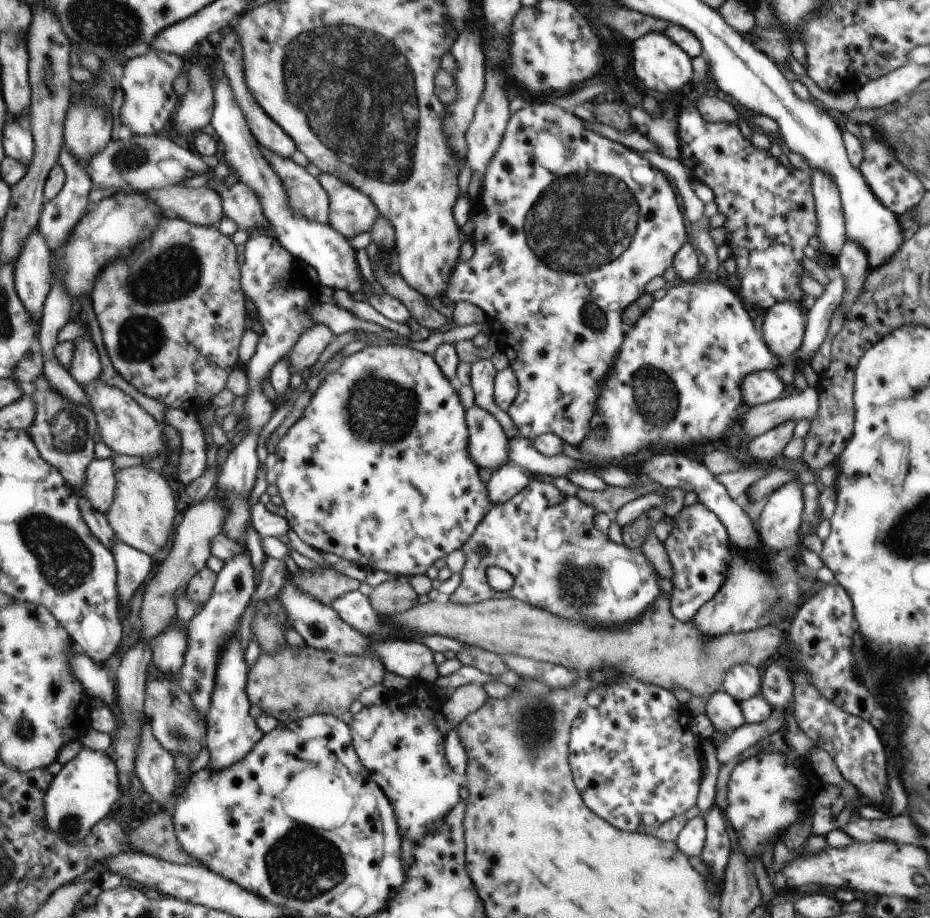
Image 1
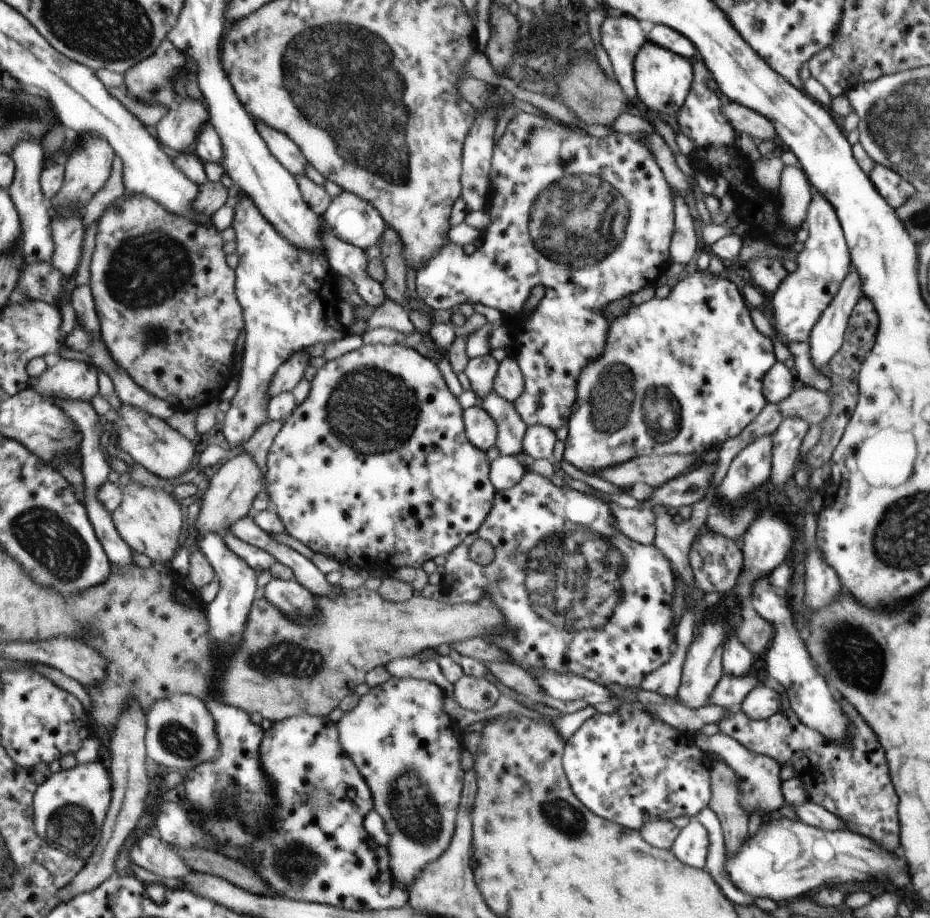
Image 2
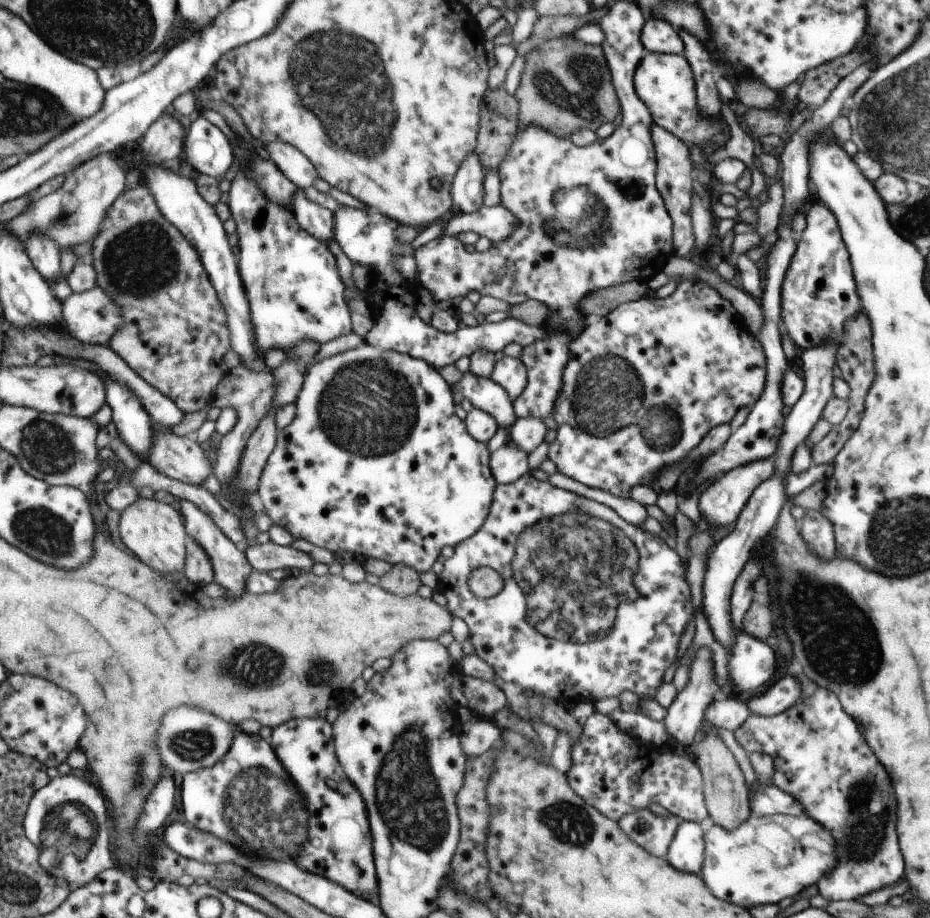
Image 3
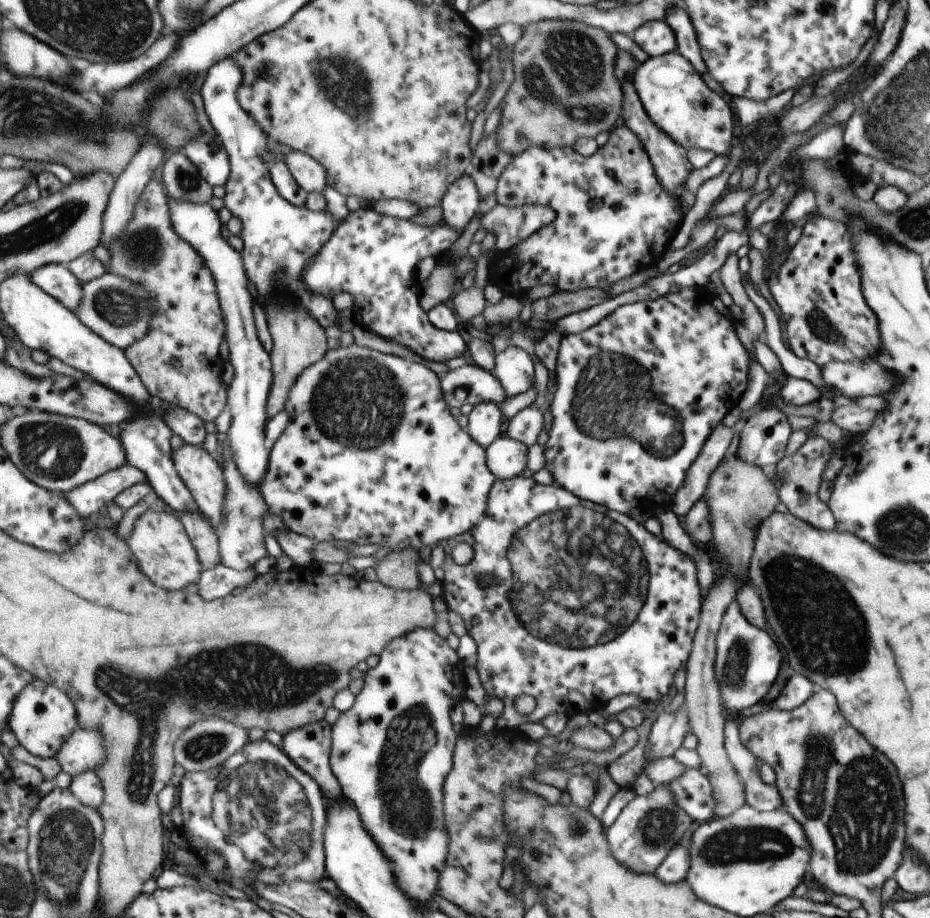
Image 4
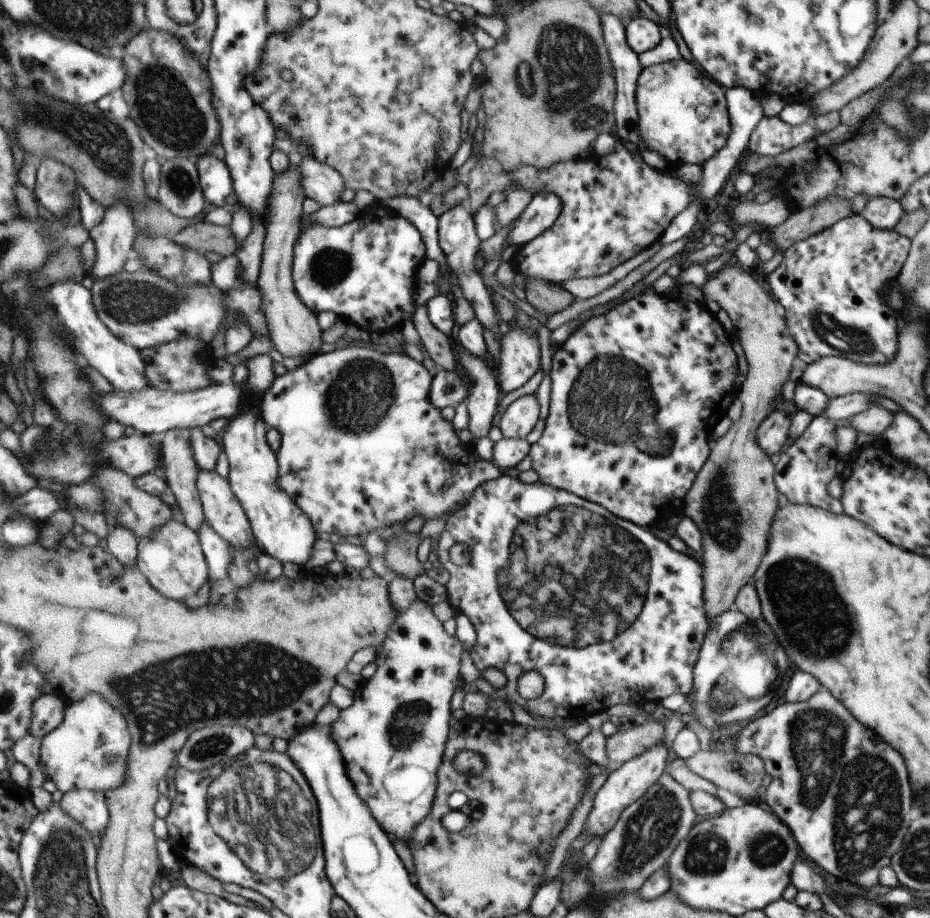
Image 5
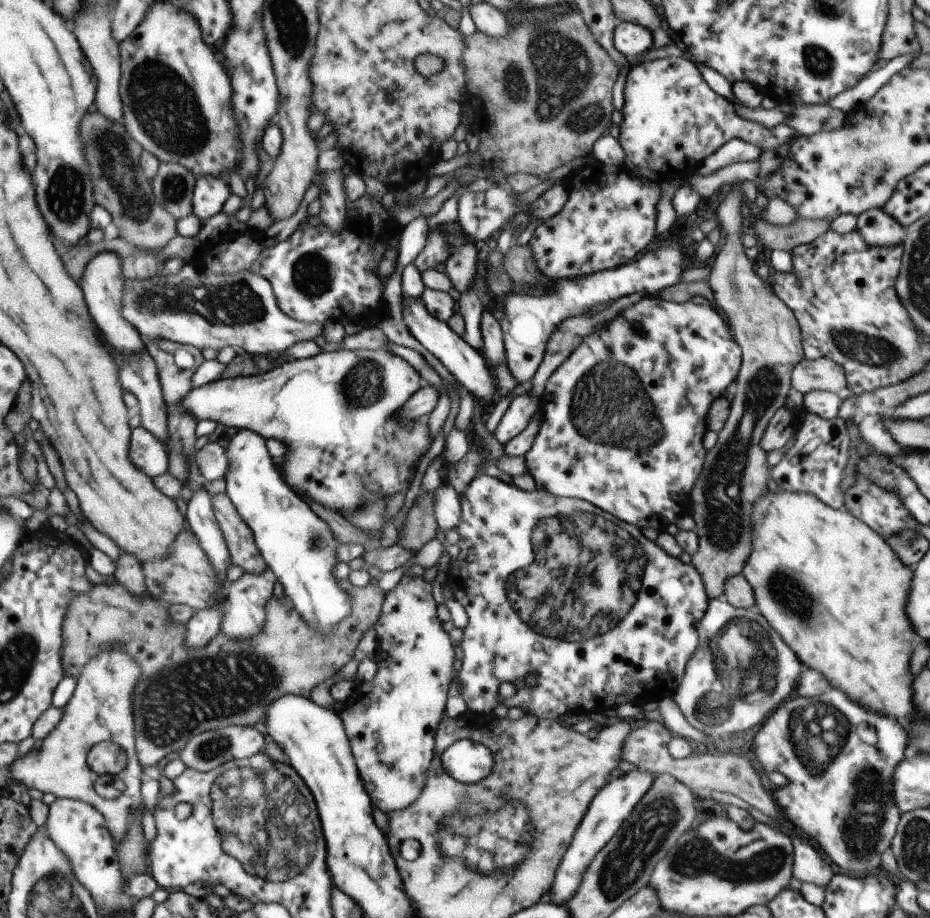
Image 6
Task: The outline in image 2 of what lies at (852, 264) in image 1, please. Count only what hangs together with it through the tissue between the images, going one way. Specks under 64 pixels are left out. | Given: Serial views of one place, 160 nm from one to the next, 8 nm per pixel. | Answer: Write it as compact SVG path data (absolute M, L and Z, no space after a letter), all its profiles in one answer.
M851 266L840 290L812 328L809 344L809 360L815 370L828 366L829 360L839 351L842 337L853 306L861 299L857 272Z

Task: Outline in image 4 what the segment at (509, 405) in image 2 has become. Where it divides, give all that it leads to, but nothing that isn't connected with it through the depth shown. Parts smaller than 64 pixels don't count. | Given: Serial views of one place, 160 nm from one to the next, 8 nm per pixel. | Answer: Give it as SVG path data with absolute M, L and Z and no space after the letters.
M474 365L448 369L441 378L441 392L449 408L465 404L475 407L481 402L500 404L505 400L505 394L491 371Z

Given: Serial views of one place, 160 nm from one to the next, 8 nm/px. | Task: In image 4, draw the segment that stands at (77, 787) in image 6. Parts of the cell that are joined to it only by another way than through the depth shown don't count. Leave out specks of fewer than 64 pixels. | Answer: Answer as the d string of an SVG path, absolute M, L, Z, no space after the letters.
M77 726L55 756L61 764L61 770L71 776L71 779L81 776L83 772L96 772L107 760L103 734L105 732L97 728Z

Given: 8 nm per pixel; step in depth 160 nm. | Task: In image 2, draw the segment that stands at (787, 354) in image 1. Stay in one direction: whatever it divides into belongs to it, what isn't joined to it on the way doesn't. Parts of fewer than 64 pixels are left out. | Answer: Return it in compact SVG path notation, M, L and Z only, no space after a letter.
M813 192L806 211L807 238L802 250L796 253L796 269L781 280L771 296L771 328L783 345L787 342L805 343L825 308L840 290L851 267L851 254L844 240L843 229L835 209L819 192Z

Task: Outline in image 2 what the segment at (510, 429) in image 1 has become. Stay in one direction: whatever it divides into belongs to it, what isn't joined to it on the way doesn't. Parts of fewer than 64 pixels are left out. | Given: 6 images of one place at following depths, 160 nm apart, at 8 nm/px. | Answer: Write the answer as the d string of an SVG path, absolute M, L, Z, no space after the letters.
M490 354L470 358L463 369L470 382L470 389L478 400L484 399L492 392L492 382L498 367Z

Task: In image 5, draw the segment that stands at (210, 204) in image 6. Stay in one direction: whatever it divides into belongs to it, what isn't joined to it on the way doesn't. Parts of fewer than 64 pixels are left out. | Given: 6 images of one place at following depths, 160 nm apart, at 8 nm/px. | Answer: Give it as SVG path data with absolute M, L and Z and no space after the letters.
M211 153L201 155L196 163L207 202L225 208L225 200L233 192L233 179L228 164Z

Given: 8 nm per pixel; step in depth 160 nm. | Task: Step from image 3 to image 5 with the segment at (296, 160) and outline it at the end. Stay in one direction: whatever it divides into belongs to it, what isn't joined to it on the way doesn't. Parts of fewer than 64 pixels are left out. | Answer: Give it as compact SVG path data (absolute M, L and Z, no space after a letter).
M311 152L303 157L303 160L296 167L301 173L301 184L308 199L316 200L323 207L340 201L339 198L341 198L346 184L343 175L336 168L319 162Z

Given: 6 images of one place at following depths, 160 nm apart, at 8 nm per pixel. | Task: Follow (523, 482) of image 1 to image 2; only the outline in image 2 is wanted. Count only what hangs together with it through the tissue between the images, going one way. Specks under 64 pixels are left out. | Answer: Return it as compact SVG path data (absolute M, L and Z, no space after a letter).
M499 455L490 463L492 466L489 476L492 479L492 487L496 489L496 492L515 486L527 470L526 460L517 456Z

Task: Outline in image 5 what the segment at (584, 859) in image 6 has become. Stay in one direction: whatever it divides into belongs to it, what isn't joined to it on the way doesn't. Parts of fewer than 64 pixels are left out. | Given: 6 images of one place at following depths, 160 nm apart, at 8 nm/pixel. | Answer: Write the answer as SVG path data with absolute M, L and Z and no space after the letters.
M657 743L646 748L640 755L635 755L616 768L612 768L611 772L606 775L605 782L595 793L591 810L583 823L582 831L589 840L592 836L603 836L615 824L619 813L629 806L629 803L637 800L654 782L657 782L666 767L668 756L668 748L663 743Z

